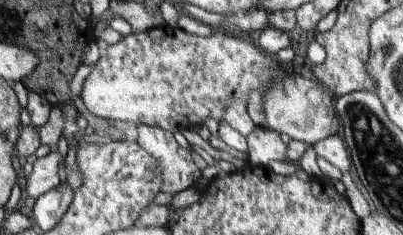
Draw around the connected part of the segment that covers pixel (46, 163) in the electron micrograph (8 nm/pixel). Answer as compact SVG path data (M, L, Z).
M58 151L37 158L33 164L33 172L22 181L22 187L29 197L37 198L60 184L59 163L62 159Z

